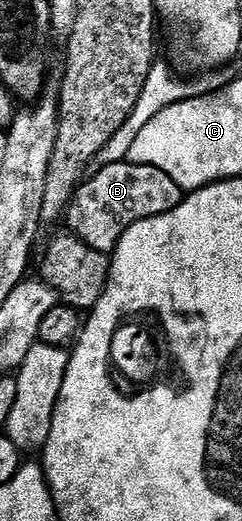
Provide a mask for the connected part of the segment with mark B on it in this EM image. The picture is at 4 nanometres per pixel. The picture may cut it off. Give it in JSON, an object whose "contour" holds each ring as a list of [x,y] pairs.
{"contour":[[[123,161],[98,169],[94,174],[90,182],[82,181],[77,187],[67,209],[68,229],[104,254],[117,249],[117,241],[131,224],[171,212],[187,197],[171,176],[147,164]]]}

